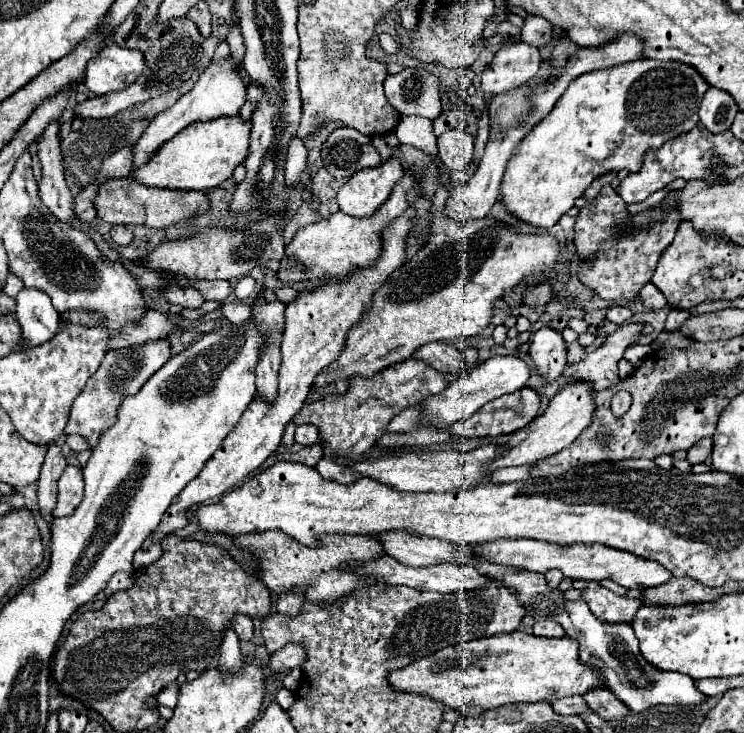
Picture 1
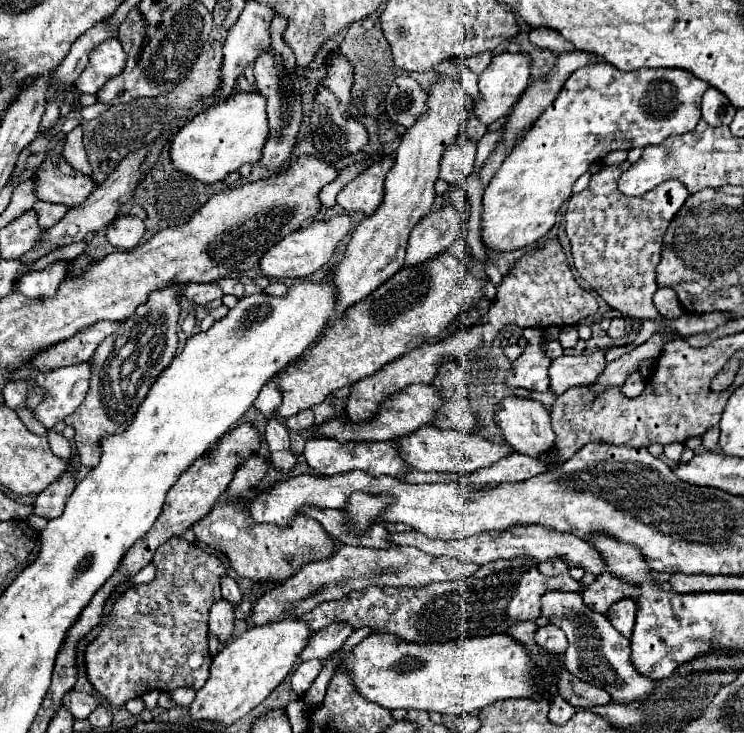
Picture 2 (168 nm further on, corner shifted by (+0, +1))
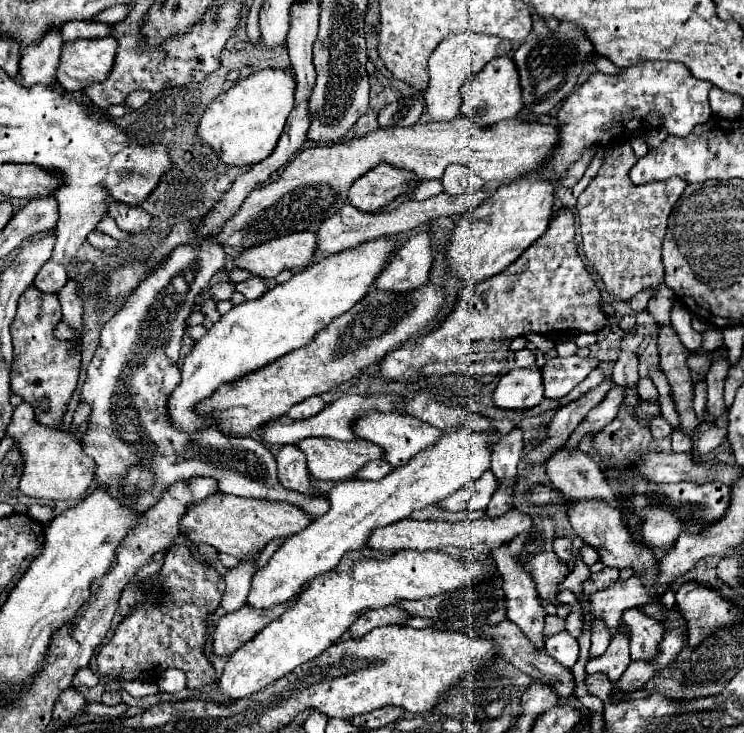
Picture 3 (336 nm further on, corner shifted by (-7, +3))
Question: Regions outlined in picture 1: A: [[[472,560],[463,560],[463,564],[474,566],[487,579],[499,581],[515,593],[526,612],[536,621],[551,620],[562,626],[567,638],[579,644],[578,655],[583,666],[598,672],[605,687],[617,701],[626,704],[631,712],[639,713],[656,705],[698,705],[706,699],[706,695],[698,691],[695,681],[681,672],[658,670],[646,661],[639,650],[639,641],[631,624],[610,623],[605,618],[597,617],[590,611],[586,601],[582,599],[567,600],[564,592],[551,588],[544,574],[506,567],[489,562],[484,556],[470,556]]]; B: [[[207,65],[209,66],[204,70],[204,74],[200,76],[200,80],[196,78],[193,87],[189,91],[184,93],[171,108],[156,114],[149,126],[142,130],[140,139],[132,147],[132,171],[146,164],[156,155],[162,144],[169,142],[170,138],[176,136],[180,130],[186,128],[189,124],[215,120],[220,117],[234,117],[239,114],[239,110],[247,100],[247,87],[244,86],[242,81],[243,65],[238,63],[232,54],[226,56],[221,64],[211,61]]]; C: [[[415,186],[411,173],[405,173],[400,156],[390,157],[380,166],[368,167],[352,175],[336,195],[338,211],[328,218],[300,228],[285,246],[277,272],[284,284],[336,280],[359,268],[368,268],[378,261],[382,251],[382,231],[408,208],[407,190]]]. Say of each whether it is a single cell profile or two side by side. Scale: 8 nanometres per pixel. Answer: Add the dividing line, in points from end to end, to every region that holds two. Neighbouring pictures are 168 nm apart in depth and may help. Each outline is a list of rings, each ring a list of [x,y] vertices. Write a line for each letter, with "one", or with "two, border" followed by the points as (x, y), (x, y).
A: one
B: one
C: two, border (405, 173), (394, 185), (387, 199), (371, 215), (355, 216), (338, 210)

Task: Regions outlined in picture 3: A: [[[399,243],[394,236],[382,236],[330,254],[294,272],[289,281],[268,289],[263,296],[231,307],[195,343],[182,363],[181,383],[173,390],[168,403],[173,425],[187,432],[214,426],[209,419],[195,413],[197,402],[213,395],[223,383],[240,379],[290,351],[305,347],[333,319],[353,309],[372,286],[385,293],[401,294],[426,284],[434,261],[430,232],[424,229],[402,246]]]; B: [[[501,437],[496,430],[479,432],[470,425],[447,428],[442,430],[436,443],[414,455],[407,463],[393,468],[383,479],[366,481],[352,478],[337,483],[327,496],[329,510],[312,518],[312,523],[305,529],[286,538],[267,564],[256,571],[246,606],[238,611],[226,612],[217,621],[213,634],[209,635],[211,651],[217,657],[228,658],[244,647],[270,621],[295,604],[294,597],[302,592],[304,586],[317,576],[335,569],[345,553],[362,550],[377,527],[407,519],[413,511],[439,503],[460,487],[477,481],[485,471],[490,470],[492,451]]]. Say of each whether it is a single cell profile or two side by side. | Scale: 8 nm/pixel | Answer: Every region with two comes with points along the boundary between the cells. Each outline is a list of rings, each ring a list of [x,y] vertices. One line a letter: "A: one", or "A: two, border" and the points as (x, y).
A: two, border (400, 246), (376, 277), (373, 282), (374, 285)
B: two, border (293, 600), (289, 599), (263, 609), (246, 606)

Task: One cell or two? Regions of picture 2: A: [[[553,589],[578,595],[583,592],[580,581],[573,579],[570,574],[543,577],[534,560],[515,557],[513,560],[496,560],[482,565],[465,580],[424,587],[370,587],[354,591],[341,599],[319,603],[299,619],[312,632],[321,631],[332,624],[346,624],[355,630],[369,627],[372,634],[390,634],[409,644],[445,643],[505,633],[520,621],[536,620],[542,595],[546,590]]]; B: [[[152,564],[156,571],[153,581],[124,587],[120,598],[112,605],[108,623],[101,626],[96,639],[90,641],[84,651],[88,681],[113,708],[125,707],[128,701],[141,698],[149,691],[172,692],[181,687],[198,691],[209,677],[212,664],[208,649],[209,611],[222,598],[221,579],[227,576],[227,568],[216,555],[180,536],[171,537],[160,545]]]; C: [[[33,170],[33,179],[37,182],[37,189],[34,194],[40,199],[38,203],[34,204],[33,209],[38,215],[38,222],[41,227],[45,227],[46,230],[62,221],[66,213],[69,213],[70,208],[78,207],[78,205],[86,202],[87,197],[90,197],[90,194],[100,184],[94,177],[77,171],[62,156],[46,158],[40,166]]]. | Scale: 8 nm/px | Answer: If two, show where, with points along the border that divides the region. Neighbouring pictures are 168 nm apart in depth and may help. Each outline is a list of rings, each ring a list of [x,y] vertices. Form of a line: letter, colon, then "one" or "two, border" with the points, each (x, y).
A: one
B: one
C: two, border (40, 200), (63, 203), (71, 207)

